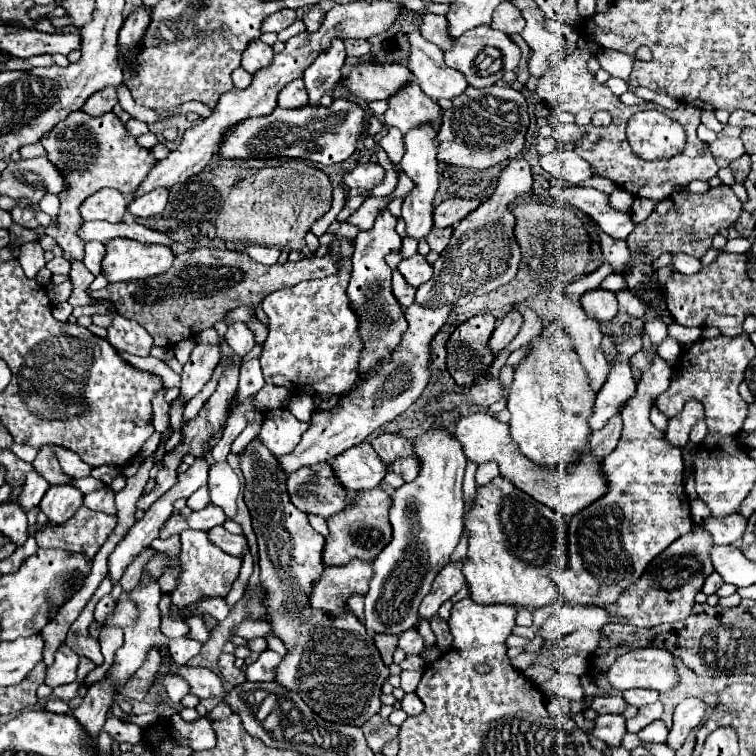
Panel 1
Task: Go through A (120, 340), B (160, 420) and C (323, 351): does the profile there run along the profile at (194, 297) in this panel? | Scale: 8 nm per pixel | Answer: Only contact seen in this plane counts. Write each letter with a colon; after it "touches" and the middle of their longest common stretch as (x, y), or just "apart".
A: touches (139, 325)
B: apart
C: touches (308, 279)

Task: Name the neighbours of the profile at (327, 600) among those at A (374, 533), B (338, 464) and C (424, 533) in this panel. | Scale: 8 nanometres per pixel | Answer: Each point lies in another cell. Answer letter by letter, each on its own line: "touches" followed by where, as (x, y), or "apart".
A: touches (349, 562)
B: apart
C: touches (369, 578)

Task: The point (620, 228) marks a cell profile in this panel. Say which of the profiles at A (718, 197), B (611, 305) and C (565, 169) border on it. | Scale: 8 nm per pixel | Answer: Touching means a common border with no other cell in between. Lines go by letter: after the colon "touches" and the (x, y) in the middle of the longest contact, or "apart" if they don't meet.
A: touches (631, 232)
B: apart
C: touches (570, 184)

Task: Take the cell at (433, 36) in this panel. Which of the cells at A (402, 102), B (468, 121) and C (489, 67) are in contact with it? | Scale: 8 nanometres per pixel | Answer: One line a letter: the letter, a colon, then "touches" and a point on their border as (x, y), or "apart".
A: apart
B: apart
C: touches (451, 48)

